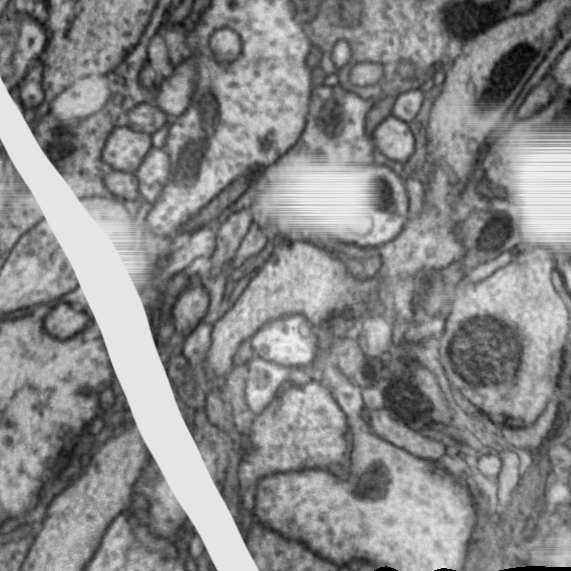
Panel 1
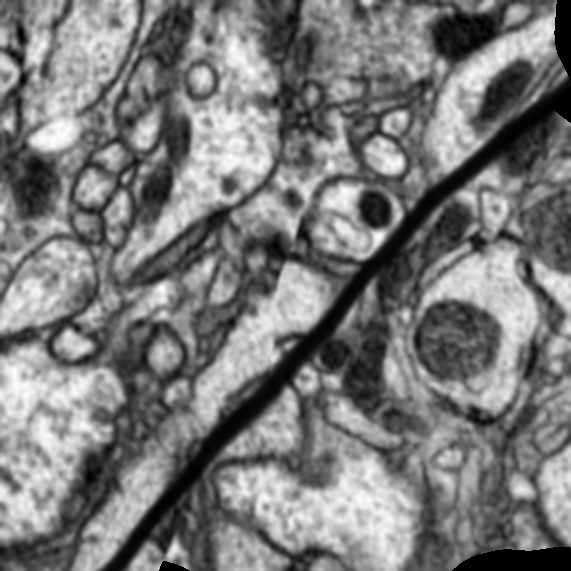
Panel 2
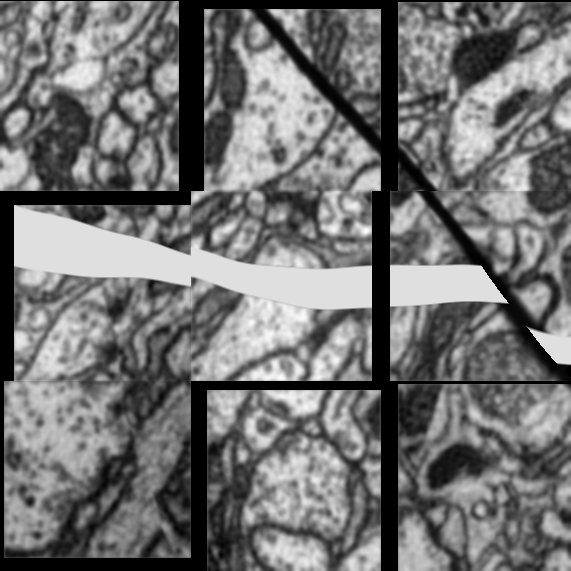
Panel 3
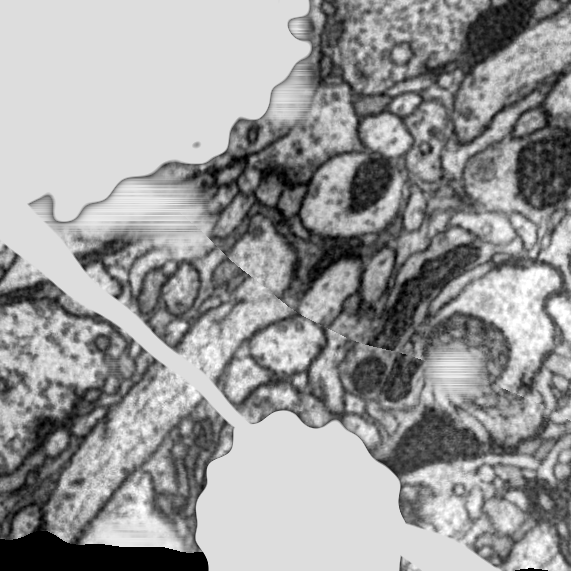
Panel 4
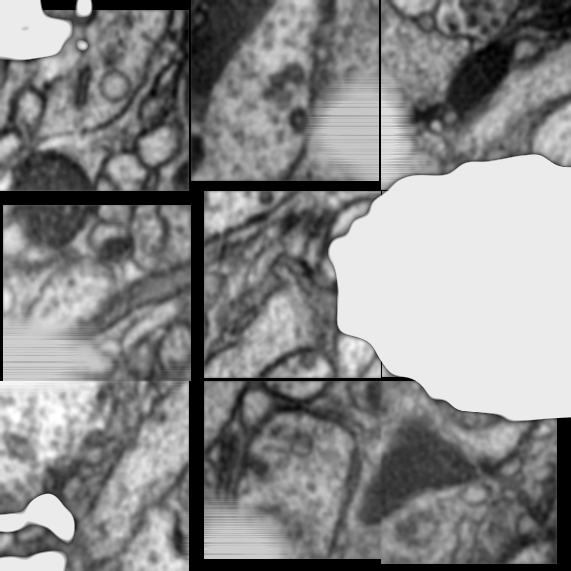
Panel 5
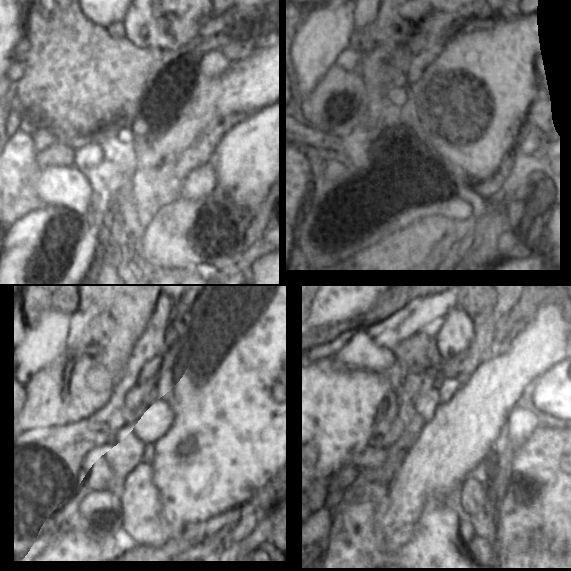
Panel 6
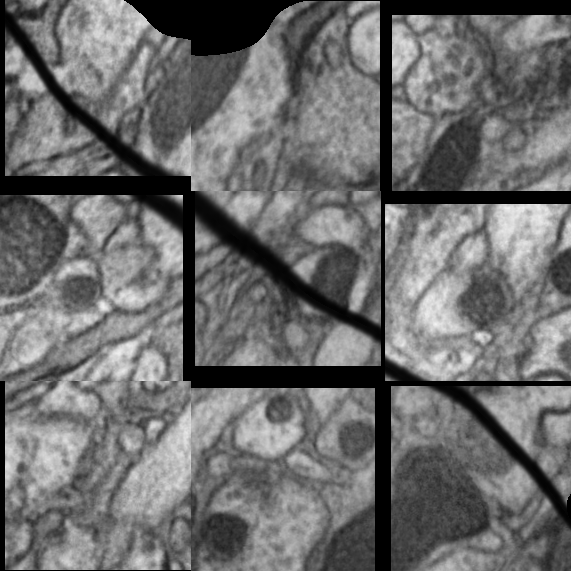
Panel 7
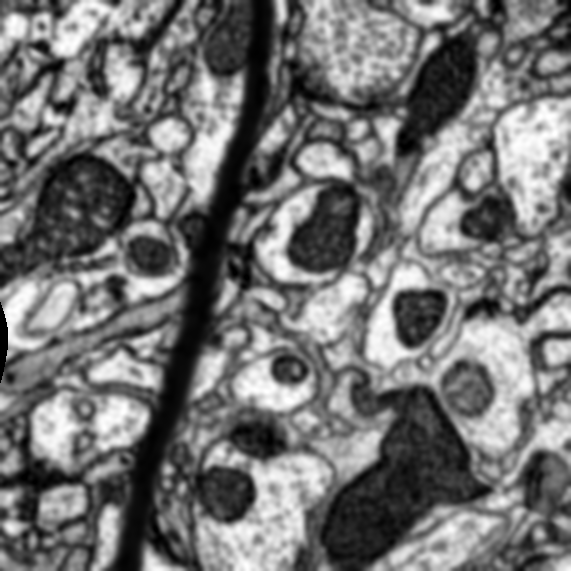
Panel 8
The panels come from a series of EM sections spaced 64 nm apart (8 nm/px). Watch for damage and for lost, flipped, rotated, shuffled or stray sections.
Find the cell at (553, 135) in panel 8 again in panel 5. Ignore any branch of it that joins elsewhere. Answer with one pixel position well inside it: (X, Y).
(566, 142)

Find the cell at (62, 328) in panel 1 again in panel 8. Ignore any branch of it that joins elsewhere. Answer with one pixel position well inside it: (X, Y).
(123, 369)

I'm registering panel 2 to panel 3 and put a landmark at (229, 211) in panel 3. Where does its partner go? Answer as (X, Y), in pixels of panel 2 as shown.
(205, 249)

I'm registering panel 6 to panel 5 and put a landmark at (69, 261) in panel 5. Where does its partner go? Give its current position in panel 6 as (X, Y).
(61, 530)

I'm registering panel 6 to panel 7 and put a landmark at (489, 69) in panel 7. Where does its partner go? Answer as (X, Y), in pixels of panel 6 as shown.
(207, 7)

